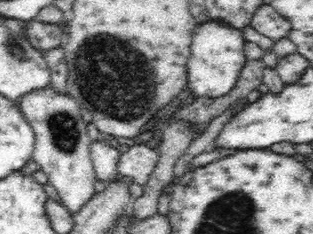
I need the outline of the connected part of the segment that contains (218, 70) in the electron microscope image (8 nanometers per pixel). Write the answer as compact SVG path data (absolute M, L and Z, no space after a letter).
M206 20L194 28L187 80L193 99L197 97L217 98L226 95L236 85L247 62L244 55L244 43L241 29L233 28L218 20Z

